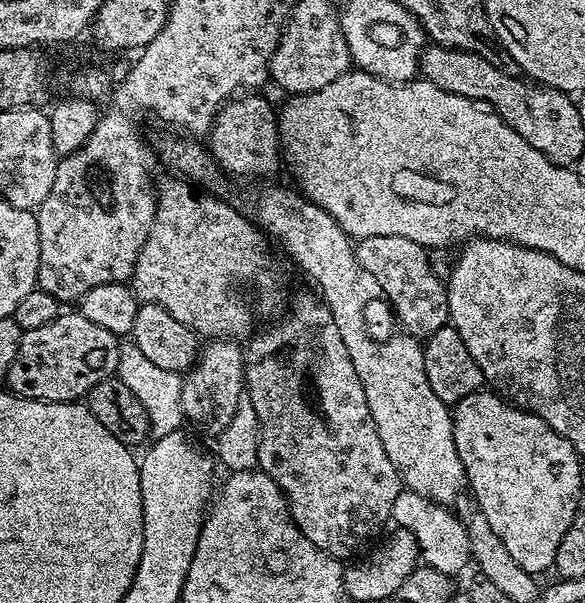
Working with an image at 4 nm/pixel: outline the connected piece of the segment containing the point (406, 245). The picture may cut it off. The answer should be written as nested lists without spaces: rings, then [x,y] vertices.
[[[377,236],[357,241],[355,253],[364,270],[372,274],[376,282],[380,282],[382,295],[387,301],[390,299],[405,335],[425,338],[450,324],[446,285],[443,277],[434,273],[430,265],[431,253],[427,249],[412,242],[412,238]]]

